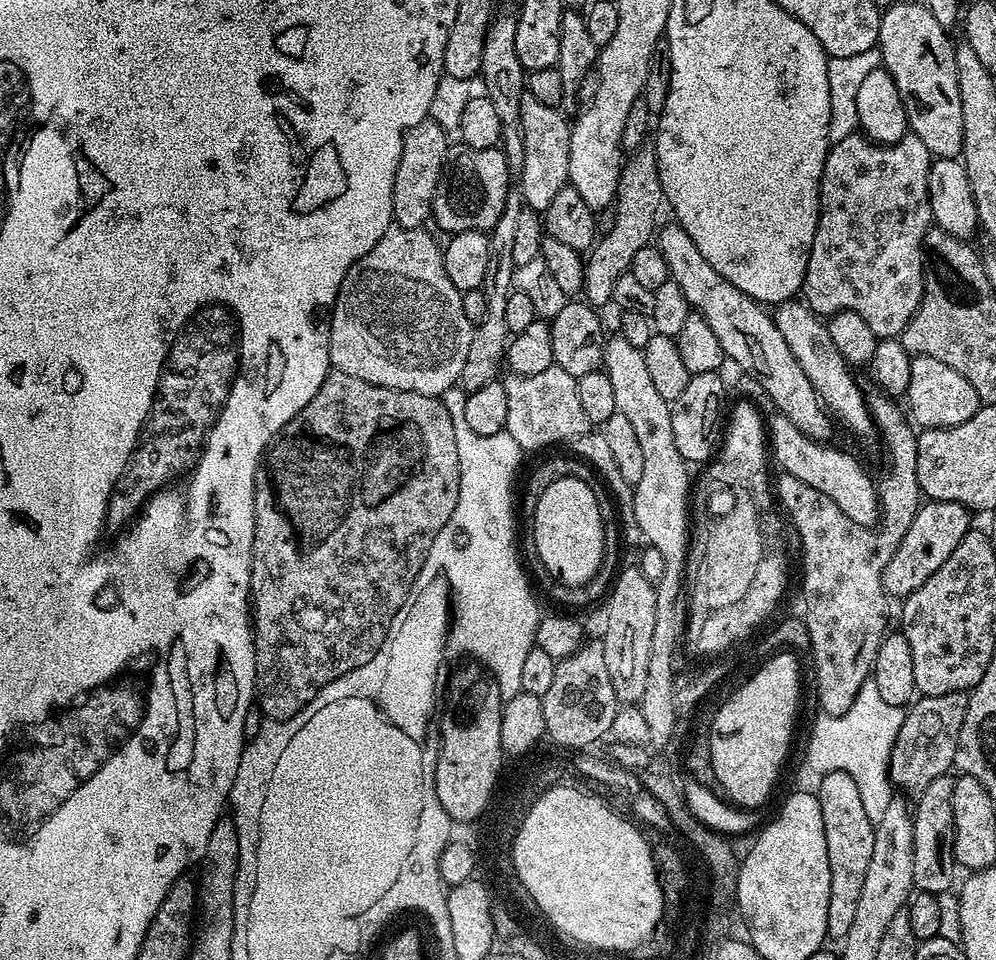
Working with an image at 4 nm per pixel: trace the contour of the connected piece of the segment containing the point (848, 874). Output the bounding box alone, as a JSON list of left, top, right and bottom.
[818,770,876,941]

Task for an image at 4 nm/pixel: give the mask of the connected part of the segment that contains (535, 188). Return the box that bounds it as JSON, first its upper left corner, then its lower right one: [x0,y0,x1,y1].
[518,94,572,214]

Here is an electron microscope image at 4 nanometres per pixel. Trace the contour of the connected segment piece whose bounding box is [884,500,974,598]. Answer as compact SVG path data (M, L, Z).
M928 500L921 503L916 516L910 522L910 530L902 538L896 556L884 567L884 591L889 597L903 598L909 596L950 554L954 554L958 542L966 538L966 534L973 527L973 513L963 508L958 502L942 502L941 500Z

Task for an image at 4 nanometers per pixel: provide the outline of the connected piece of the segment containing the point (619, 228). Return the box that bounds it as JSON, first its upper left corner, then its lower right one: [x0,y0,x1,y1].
[583,146,665,306]

